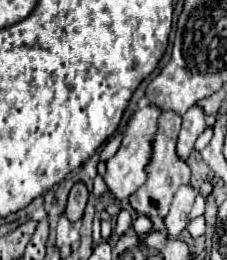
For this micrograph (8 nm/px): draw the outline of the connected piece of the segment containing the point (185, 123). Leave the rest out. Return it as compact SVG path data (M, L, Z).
M194 105L190 107L184 115L182 115L182 131L180 131L180 137L178 137L178 145L176 145L176 151L178 151L178 157L182 161L188 159L188 155L192 153L194 149L194 143L198 139L198 135L206 129L204 125L204 111Z

